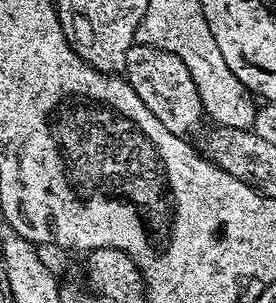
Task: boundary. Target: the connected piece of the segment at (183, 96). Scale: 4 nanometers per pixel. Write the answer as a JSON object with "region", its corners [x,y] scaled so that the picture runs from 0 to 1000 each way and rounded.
{"region":[[[486,142],[471,155],[471,168],[457,168],[457,221],[442,251],[471,287],[486,287],[486,314],[500,314],[500,327],[514,327],[514,340],[529,340],[529,353],[543,353],[543,370],[565,383],[572,406],[587,406],[587,419],[601,419],[601,432],[678,455],[696,446],[681,439],[703,436],[721,419],[725,396],[743,396],[746,376],[732,353],[717,287],[674,221],[674,208],[659,208],[659,195],[645,195],[645,182],[605,175],[572,155]]]}

